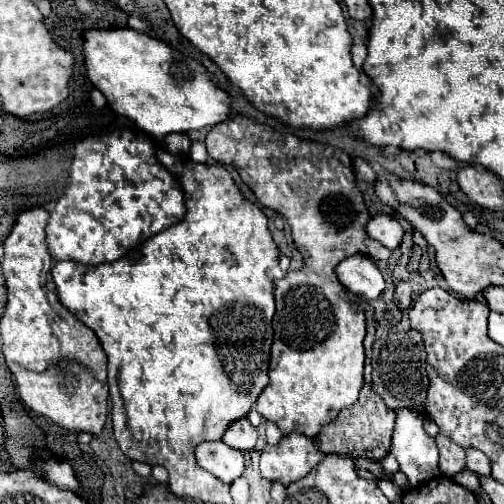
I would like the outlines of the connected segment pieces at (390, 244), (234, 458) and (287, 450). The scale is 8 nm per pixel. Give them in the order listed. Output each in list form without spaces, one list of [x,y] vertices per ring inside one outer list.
[[[384,214],[374,216],[374,218],[368,222],[366,230],[368,230],[368,234],[370,234],[374,240],[382,242],[382,244],[384,244],[386,248],[390,248],[390,250],[394,250],[394,248],[398,248],[398,246],[402,244],[404,230],[402,230],[402,226],[398,224],[398,220],[394,220],[394,216],[384,216]]]
[[[200,442],[196,446],[196,462],[216,474],[222,482],[232,484],[244,472],[244,456],[240,450],[224,442]]]
[[[292,432],[282,436],[278,444],[264,446],[260,456],[260,472],[264,478],[288,486],[290,482],[304,478],[322,458],[324,452],[316,448],[314,440]]]

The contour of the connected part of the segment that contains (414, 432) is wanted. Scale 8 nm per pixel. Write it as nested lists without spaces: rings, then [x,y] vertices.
[[[408,408],[396,410],[396,426],[394,426],[394,434],[392,434],[390,452],[396,456],[400,470],[408,478],[406,490],[416,488],[416,486],[420,486],[420,484],[424,484],[430,478],[436,478],[440,474],[438,472],[438,446],[436,446],[434,438],[428,436],[428,432],[424,430],[424,416],[420,412],[414,412]]]

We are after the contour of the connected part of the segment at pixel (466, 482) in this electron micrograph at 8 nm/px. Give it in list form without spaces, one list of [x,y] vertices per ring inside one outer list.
[[[462,470],[462,472],[458,472],[458,474],[454,476],[454,480],[460,482],[460,486],[464,486],[464,488],[468,488],[468,490],[472,490],[472,492],[476,492],[476,490],[480,488],[478,474],[476,474],[476,472],[470,472],[470,470]]]

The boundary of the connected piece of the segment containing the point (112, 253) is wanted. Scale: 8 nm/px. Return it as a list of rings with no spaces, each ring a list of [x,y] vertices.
[[[120,130],[100,138],[86,138],[76,144],[76,154],[70,172],[70,184],[56,208],[50,212],[46,226],[46,242],[54,260],[78,260],[82,264],[100,264],[122,258],[132,246],[144,242],[152,234],[164,230],[172,222],[180,222],[184,216],[184,198],[180,198],[180,186],[172,182],[172,174],[156,162],[152,138],[146,134],[134,134]]]

